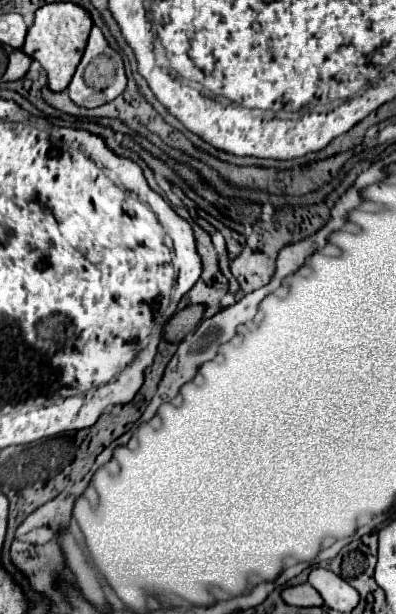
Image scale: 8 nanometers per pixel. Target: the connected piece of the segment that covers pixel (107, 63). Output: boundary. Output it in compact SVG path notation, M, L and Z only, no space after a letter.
M92 27L84 57L72 77L72 83L68 85L70 99L82 107L98 107L116 99L126 89L126 83L128 83L128 77L126 77L122 53L106 41L104 33L98 27Z

